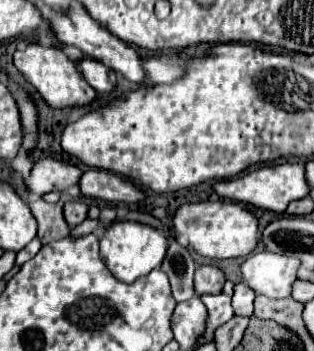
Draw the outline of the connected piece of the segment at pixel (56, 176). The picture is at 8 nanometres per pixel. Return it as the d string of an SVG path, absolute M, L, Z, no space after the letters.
M41 158L33 164L31 174L25 180L25 184L29 192L37 196L45 196L53 190L65 192L69 186L79 184L81 174L83 172L69 162L55 160L55 158Z

